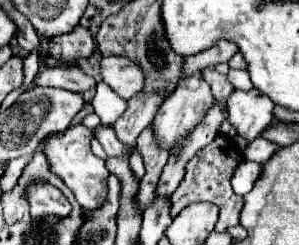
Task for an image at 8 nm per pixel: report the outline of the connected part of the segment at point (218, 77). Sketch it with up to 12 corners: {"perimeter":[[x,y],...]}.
{"perimeter":[[214,68],[202,78],[210,84],[214,98],[224,102],[234,86]]}

